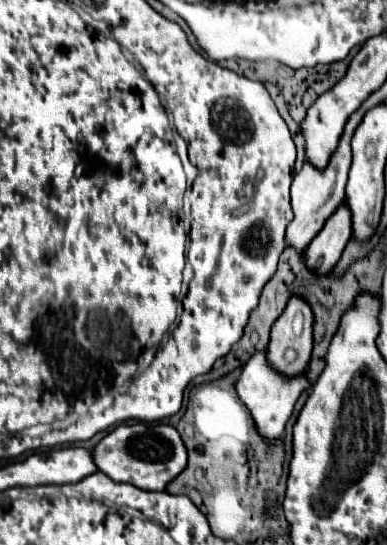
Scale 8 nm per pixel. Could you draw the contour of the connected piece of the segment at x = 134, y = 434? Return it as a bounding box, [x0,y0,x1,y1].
[92,424,186,490]

